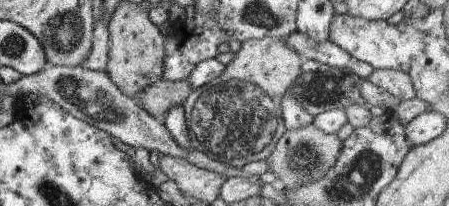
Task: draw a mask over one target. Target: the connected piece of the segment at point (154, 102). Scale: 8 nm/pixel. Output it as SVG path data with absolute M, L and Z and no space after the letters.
M158 79L138 93L135 101L153 117L163 118L174 105L183 104L193 91L189 80L174 82Z

